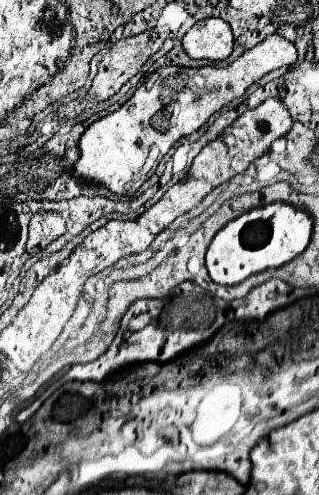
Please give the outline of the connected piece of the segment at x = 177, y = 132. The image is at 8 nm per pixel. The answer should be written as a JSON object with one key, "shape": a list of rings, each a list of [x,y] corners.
{"shape":[[[273,34],[243,52],[227,68],[179,68],[161,66],[149,86],[141,84],[135,94],[113,114],[93,122],[79,138],[81,156],[75,164],[75,176],[99,182],[115,194],[133,194],[157,168],[159,160],[183,136],[197,132],[211,114],[241,98],[251,84],[281,66],[291,66],[297,60],[297,48],[289,40]]]}

